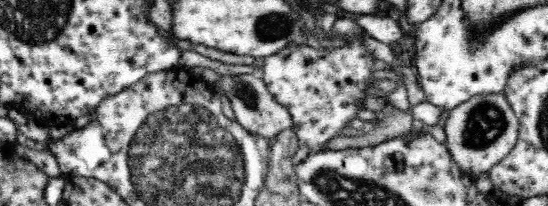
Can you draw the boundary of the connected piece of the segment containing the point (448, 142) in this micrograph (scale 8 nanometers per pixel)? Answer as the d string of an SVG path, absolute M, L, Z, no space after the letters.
M503 92L474 95L449 110L442 127L446 135L444 145L454 164L462 174L474 178L474 181L483 173L488 175L514 149L519 130L518 118Z

